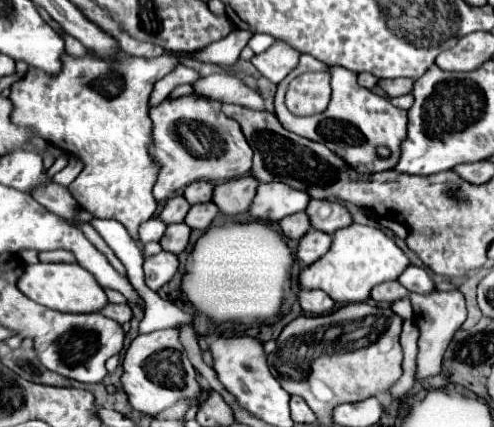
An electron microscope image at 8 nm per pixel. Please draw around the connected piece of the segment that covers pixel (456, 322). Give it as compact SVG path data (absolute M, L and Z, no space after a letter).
M434 290L430 294L416 294L410 292L408 294L410 302L412 302L412 310L414 310L414 324L420 330L420 338L418 338L418 356L416 356L416 380L422 378L430 378L442 372L442 358L444 352L448 350L454 334L460 330L460 326L466 320L466 304L464 304L464 296L460 290L452 290L452 292L440 292Z

